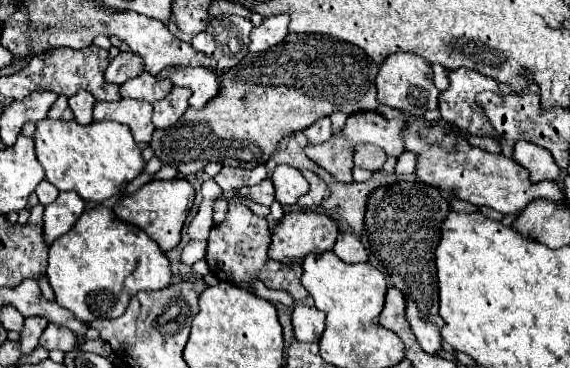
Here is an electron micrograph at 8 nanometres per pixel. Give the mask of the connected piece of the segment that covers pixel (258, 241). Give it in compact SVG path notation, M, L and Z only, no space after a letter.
M228 199L228 213L220 225L214 225L210 229L208 237L208 251L206 261L220 281L232 283L236 287L246 287L254 281L262 281L268 289L280 289L288 291L296 301L304 301L308 297L304 285L300 283L302 277L302 265L300 263L278 263L268 257L268 245L270 245L270 231L264 217L254 215L242 199Z

